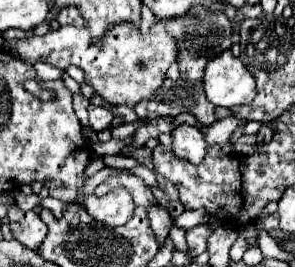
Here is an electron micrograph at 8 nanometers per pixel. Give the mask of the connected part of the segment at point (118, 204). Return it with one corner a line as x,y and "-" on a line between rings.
122,187
110,191
106,197
90,195
84,201
84,207
96,221
112,227
126,225
126,221
130,221
134,215
134,201
130,197
130,191

